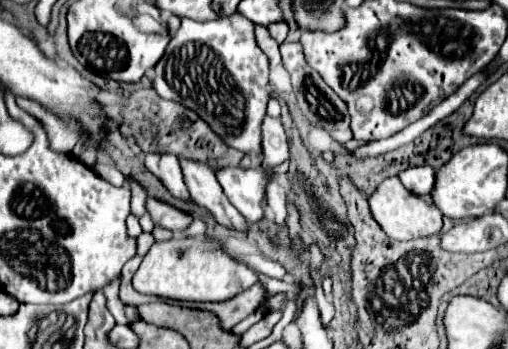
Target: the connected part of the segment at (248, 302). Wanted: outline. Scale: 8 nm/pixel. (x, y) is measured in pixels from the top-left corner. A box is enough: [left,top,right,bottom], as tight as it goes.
[165,285,263,331]

